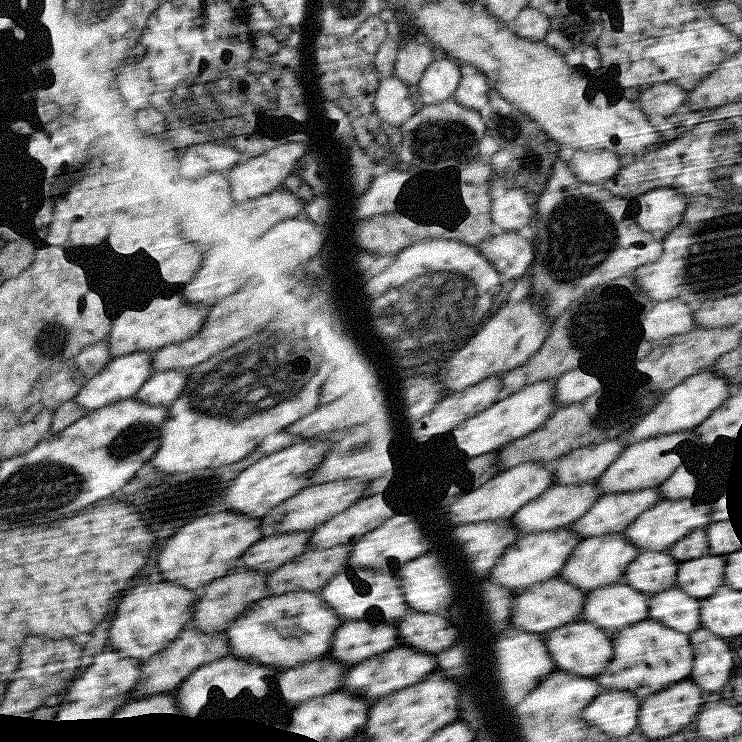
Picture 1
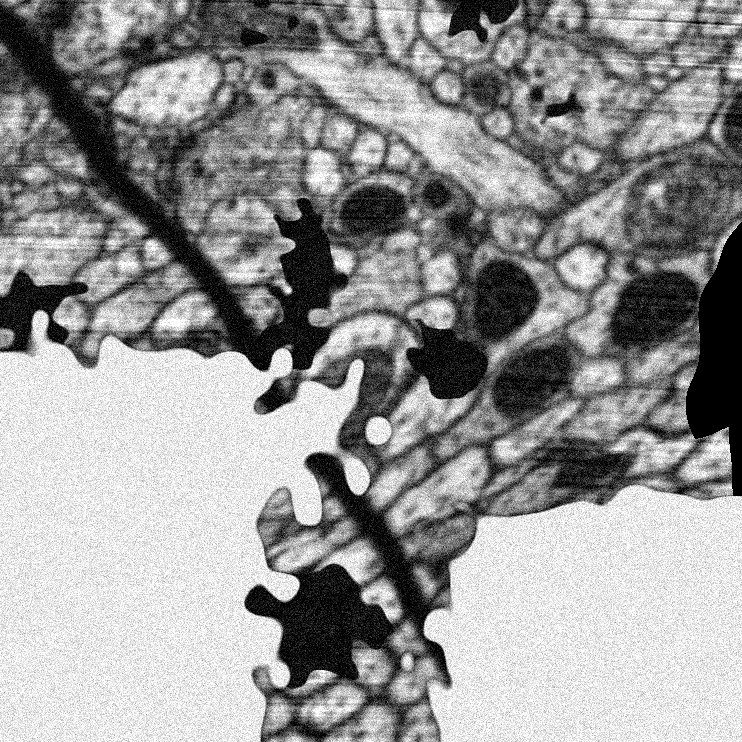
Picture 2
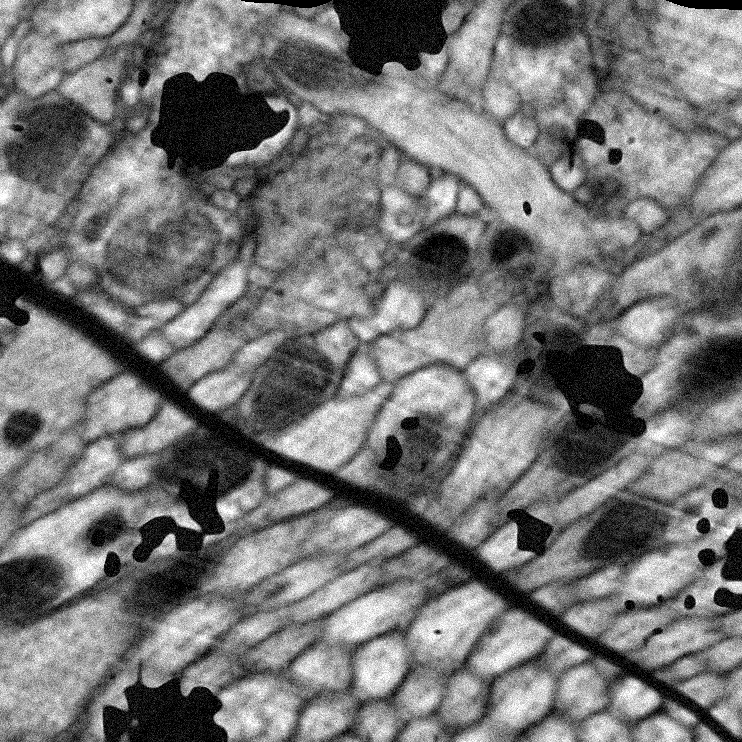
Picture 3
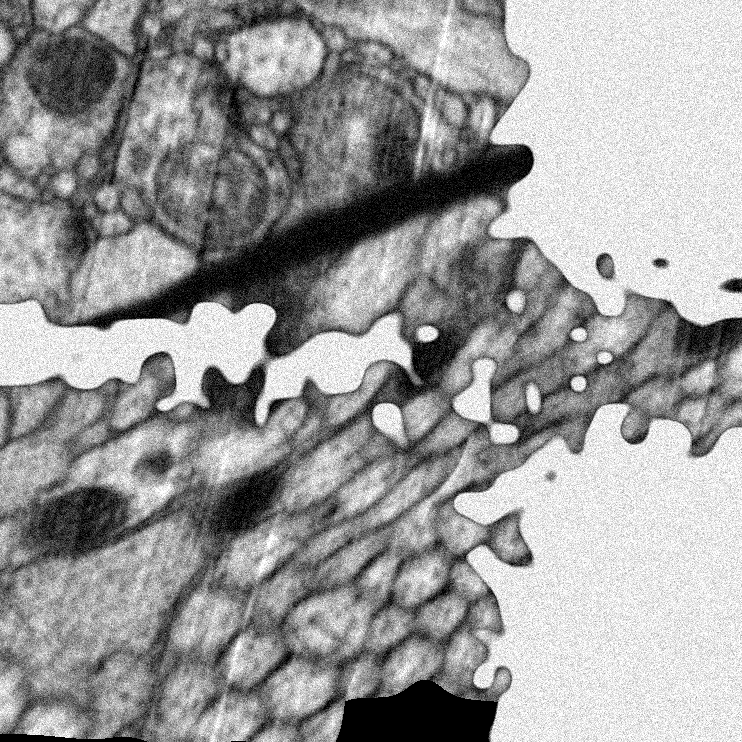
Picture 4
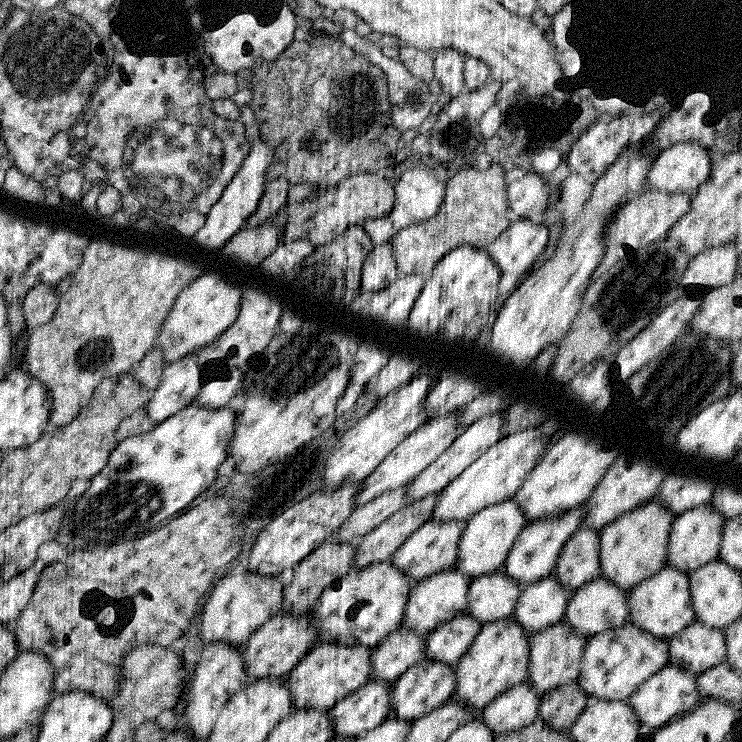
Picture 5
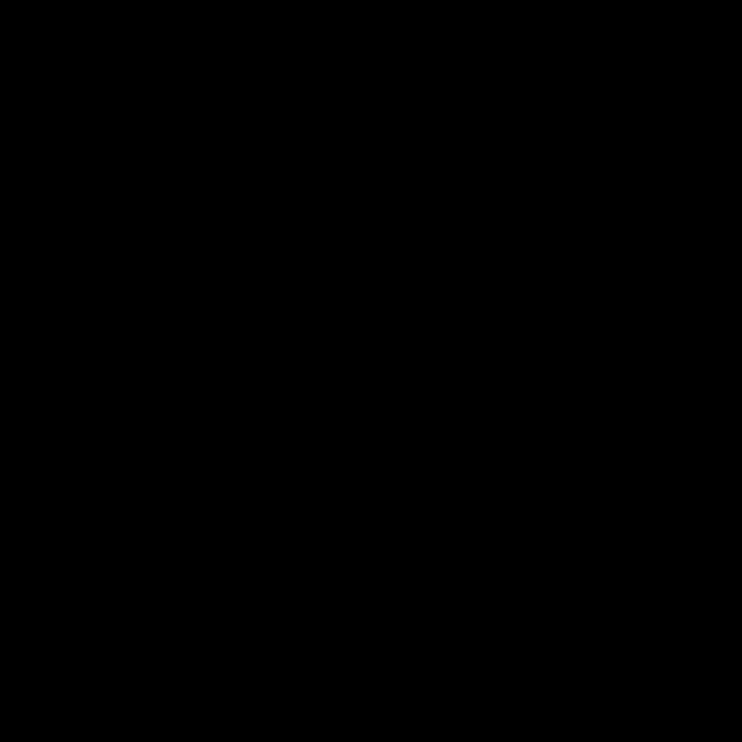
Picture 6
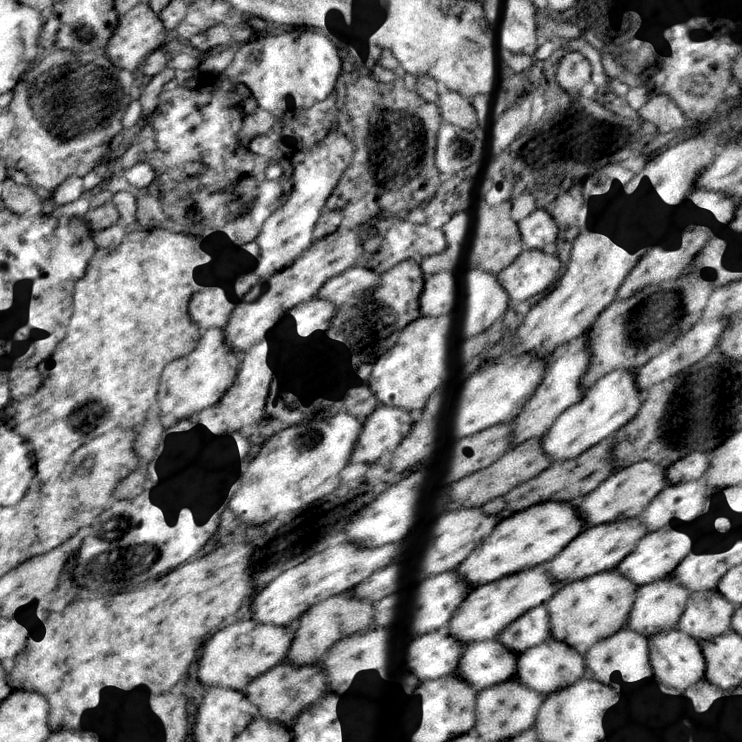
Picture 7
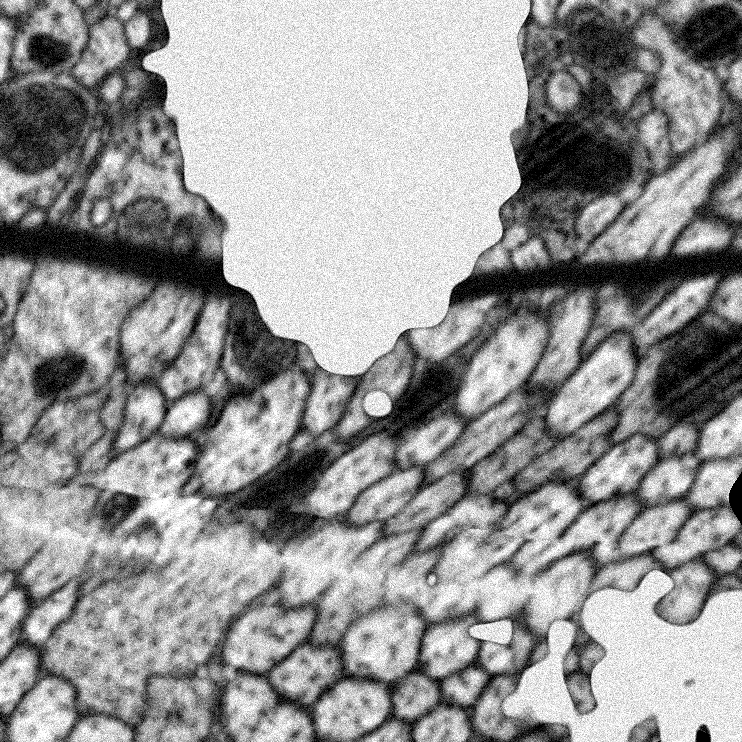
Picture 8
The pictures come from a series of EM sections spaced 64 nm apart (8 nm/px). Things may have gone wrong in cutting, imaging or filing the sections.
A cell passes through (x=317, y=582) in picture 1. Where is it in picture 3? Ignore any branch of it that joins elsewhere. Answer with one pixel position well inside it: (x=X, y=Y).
(x=277, y=653)

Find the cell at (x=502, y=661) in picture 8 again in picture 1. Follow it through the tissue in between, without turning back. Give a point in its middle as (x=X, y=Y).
(x=430, y=633)

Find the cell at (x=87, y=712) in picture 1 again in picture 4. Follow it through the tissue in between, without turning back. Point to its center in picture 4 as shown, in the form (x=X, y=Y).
(x=184, y=694)

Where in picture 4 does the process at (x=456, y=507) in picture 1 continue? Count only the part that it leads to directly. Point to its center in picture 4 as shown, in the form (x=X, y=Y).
(x=643, y=408)

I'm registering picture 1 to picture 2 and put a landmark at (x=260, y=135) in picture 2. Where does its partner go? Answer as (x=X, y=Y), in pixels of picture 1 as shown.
(x=342, y=54)

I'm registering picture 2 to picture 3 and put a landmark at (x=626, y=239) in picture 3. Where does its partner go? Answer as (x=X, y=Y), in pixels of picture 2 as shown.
(x=565, y=181)

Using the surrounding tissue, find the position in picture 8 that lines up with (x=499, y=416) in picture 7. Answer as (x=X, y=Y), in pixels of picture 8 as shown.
(x=500, y=401)

